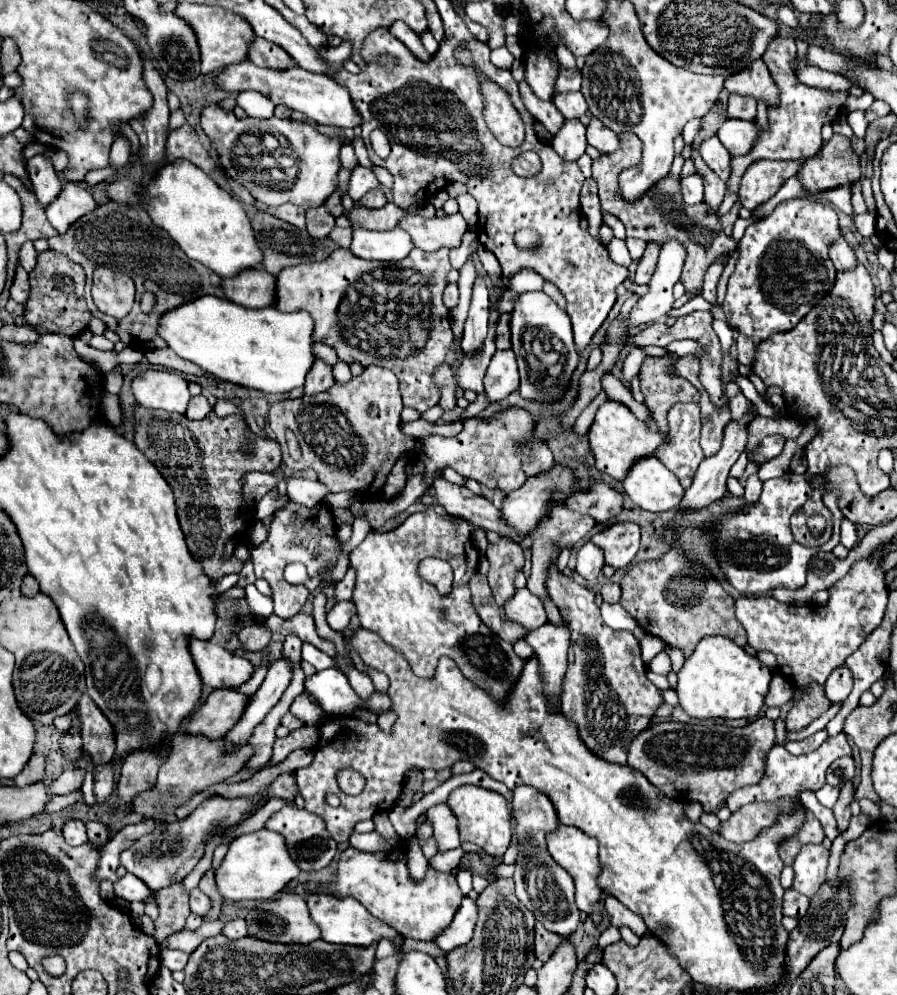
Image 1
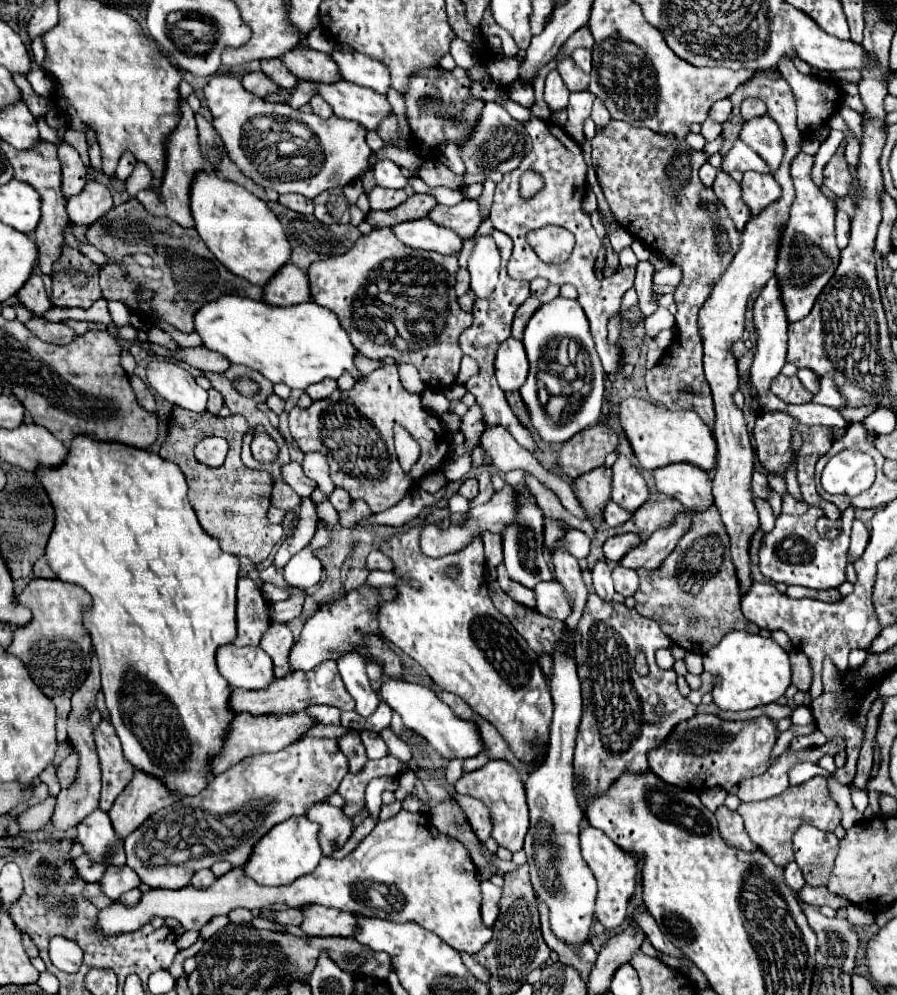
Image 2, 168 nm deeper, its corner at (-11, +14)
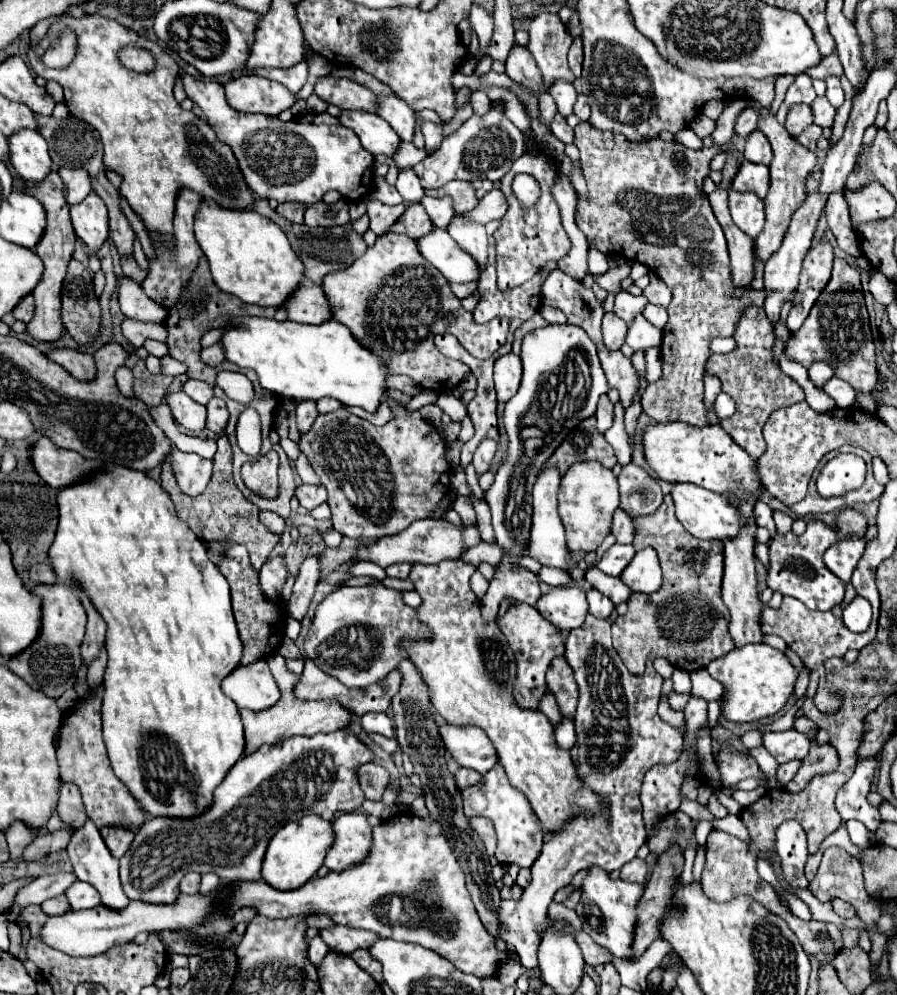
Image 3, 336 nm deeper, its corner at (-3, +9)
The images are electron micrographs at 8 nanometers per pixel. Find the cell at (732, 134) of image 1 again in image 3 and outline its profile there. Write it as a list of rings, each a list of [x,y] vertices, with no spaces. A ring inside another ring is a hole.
[[[753,131],[747,137],[745,159],[751,161],[751,163],[763,163],[763,165],[769,165],[771,163],[773,151],[771,151],[771,145],[769,145],[767,137],[761,131]]]

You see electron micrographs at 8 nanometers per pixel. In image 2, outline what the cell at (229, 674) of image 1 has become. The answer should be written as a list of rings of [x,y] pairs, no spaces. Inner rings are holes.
[[[221,646],[217,650],[217,666],[233,688],[259,690],[273,680],[273,662],[259,646]]]

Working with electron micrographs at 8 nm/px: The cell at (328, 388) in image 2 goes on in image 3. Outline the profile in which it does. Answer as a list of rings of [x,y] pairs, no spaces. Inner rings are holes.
[[[303,401],[303,403],[297,403],[297,409],[295,409],[295,419],[297,419],[297,429],[301,435],[309,433],[315,419],[317,419],[317,409],[315,409],[315,401]]]

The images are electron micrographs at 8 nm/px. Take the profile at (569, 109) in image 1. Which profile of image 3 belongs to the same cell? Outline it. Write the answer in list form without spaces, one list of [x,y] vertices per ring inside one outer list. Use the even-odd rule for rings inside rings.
[[[539,13],[529,25],[529,43],[527,49],[537,61],[537,67],[543,73],[543,81],[549,87],[557,77],[573,81],[571,69],[567,65],[567,51],[573,43],[567,27],[561,23],[555,13]]]

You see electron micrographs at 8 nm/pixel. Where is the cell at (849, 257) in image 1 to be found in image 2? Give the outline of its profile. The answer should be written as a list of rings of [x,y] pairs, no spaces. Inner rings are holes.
[[[839,210],[837,212],[837,220],[835,220],[835,234],[837,234],[837,246],[839,248],[847,246],[847,242],[849,242],[849,228],[851,228],[849,216],[843,210]]]

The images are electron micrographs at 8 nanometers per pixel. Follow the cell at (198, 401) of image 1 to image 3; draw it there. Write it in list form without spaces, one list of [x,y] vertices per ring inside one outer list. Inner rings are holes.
[[[213,397],[207,405],[207,429],[221,435],[229,423],[229,411],[223,399]]]

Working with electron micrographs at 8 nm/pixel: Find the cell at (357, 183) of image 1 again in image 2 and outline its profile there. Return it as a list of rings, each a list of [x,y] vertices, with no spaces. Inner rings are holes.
[[[379,160],[373,168],[375,180],[383,188],[405,188],[407,178],[401,174],[401,168],[391,160]]]

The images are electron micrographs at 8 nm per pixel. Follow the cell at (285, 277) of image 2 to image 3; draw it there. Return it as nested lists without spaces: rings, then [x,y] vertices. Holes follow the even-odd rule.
[[[299,287],[299,291],[295,291],[295,295],[285,303],[285,309],[289,319],[297,323],[321,325],[333,319],[331,305],[327,303],[327,295],[321,287]]]

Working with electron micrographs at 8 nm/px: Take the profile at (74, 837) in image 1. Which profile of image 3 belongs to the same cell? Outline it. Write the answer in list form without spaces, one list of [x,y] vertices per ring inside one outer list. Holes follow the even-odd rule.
[[[91,819],[81,827],[81,831],[75,831],[71,837],[71,843],[67,847],[67,853],[71,857],[73,863],[73,871],[77,875],[79,881],[85,881],[89,885],[93,885],[99,891],[101,897],[101,905],[113,911],[125,909],[129,905],[127,895],[121,889],[121,881],[119,881],[119,861],[107,851],[107,845],[103,843],[99,829],[95,827],[95,823],[91,823]]]

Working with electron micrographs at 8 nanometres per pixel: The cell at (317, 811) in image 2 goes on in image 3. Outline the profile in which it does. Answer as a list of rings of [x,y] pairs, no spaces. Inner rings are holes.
[[[343,813],[333,821],[335,847],[327,853],[325,867],[329,871],[345,871],[367,859],[373,843],[373,827],[363,813]]]

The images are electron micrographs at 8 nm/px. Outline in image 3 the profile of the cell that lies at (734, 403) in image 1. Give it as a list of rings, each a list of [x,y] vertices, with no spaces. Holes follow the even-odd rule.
[[[719,393],[717,399],[713,401],[713,409],[715,409],[715,415],[719,419],[727,419],[727,417],[731,417],[735,413],[735,401],[729,395]]]

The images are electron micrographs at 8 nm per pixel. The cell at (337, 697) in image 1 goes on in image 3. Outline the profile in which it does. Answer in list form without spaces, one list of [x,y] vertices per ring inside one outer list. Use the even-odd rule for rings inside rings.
[[[447,723],[439,725],[443,743],[453,759],[467,769],[475,769],[485,775],[497,765],[497,751],[479,727],[453,727]]]

